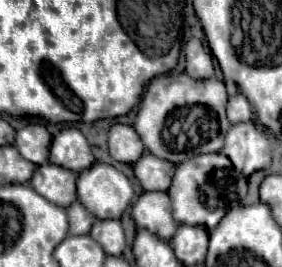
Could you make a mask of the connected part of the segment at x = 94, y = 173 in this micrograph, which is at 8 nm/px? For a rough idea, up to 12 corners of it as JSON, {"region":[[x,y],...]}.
{"region":[[115,167],[79,173],[77,197],[97,219],[119,219],[133,187]]}

